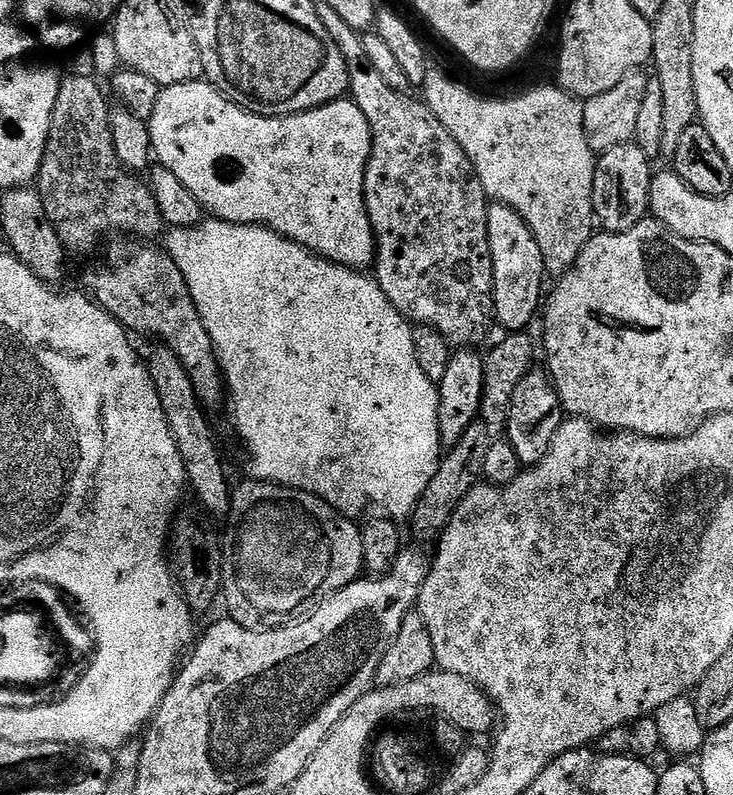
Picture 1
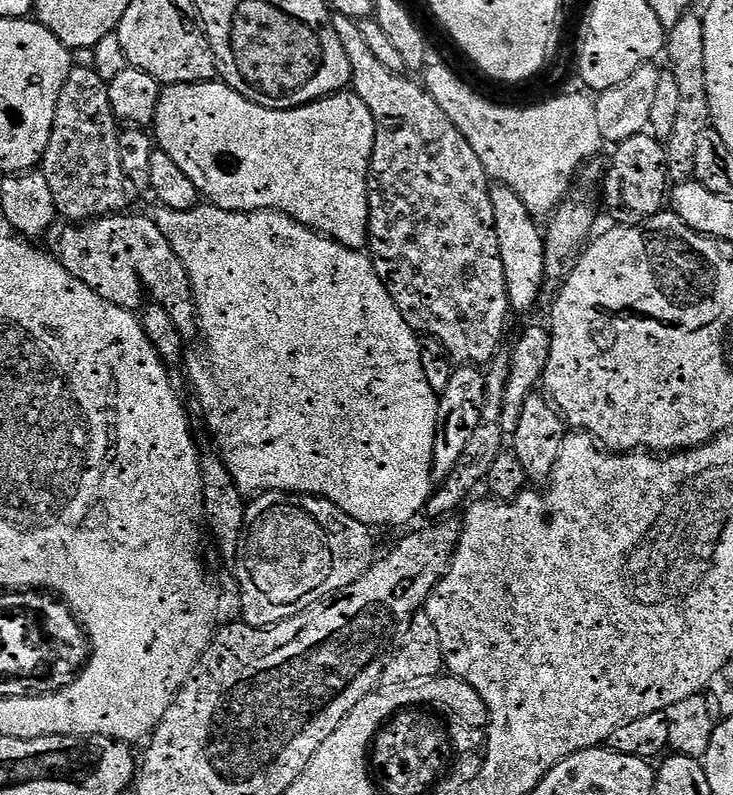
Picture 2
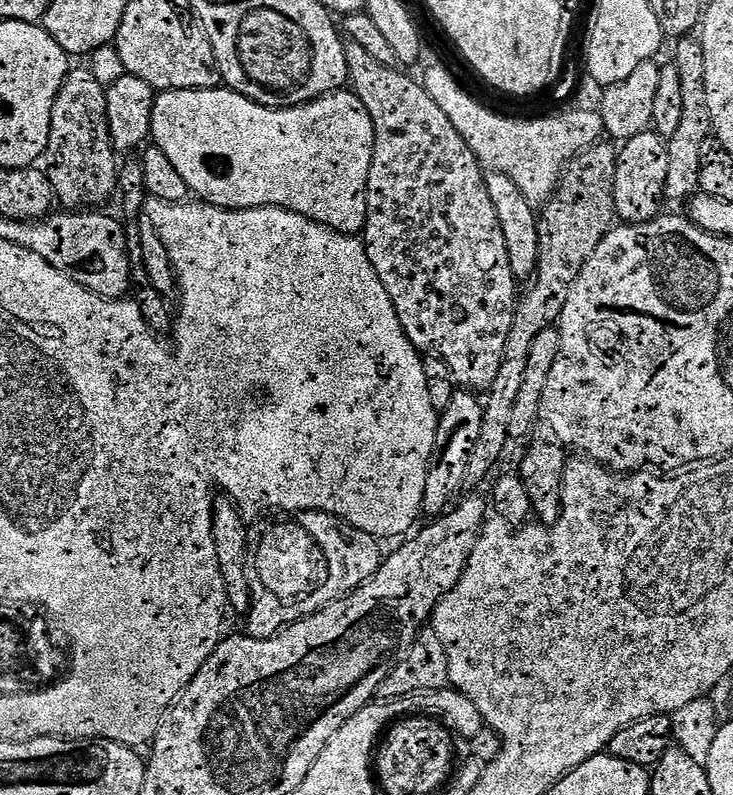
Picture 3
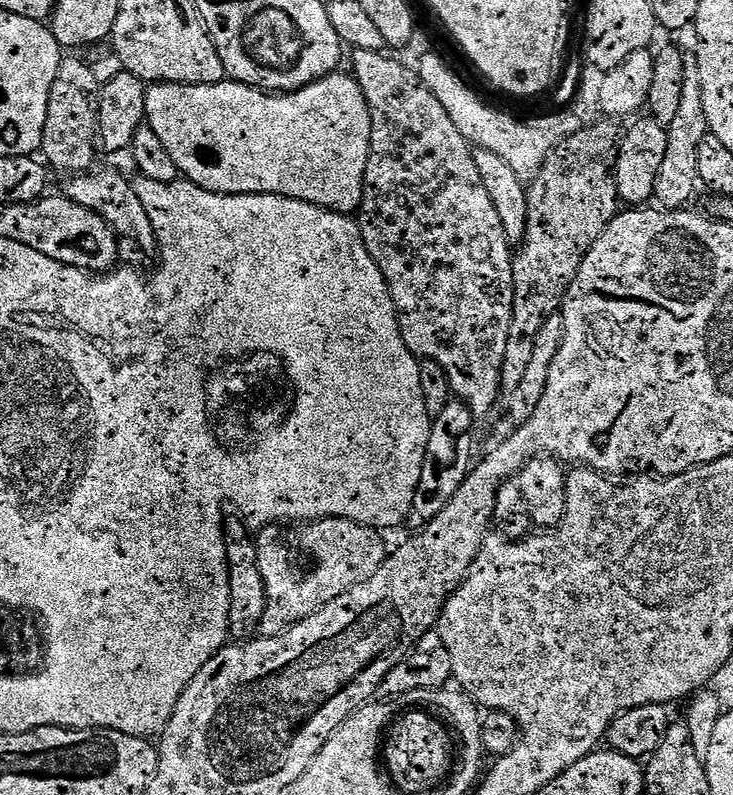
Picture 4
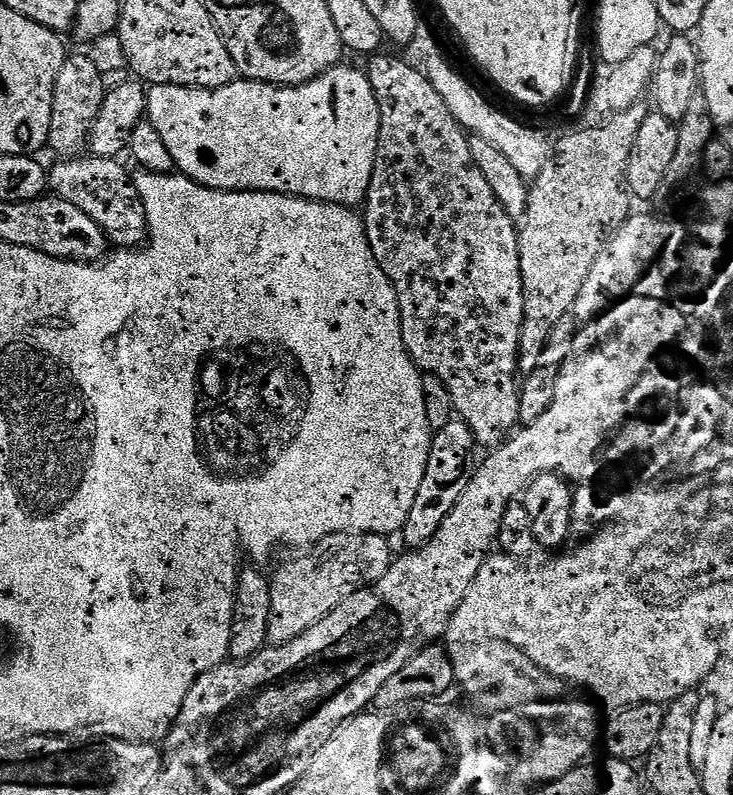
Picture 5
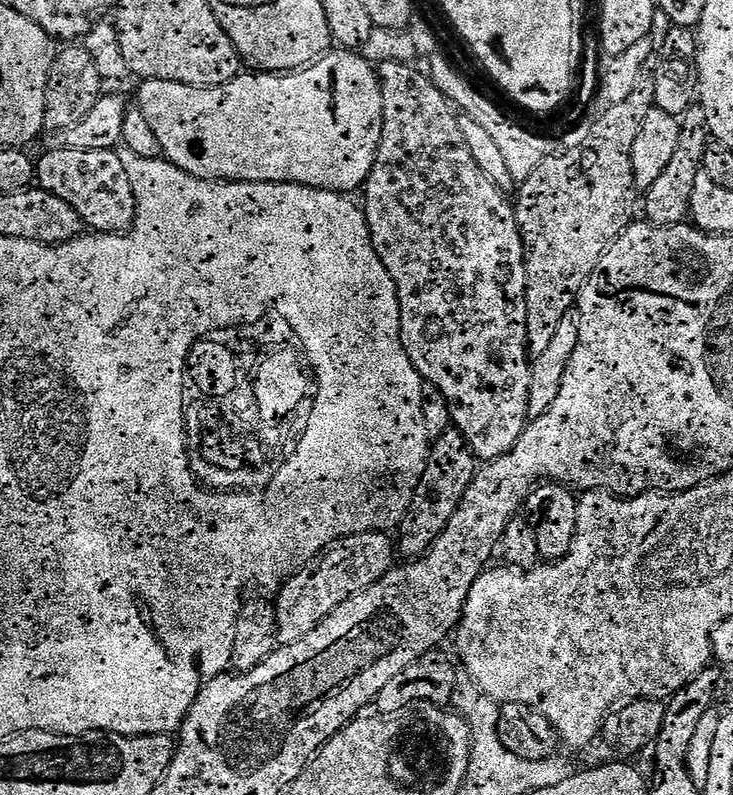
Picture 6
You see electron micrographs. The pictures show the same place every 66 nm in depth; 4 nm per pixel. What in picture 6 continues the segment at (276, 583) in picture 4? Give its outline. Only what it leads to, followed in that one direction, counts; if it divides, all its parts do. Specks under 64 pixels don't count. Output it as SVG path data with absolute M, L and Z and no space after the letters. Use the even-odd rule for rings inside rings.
M384 532L345 536L311 566L301 568L283 581L278 588L280 593L274 596L277 641L286 645L306 638L306 634L317 628L335 608L342 606L342 602L377 584L394 564L394 544L386 537Z

